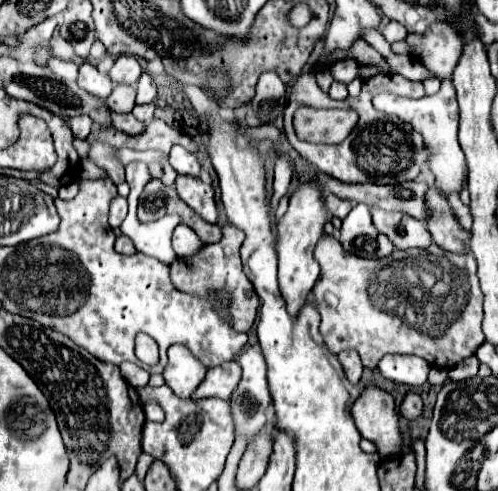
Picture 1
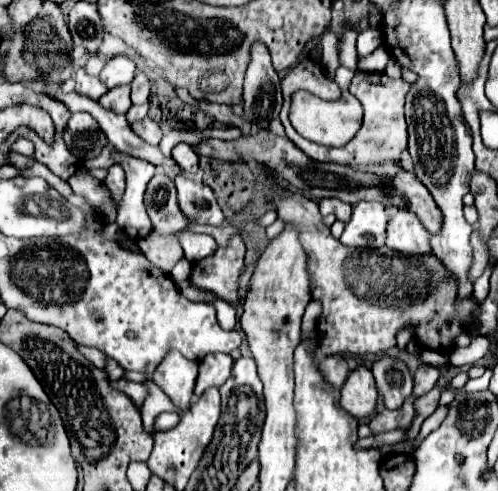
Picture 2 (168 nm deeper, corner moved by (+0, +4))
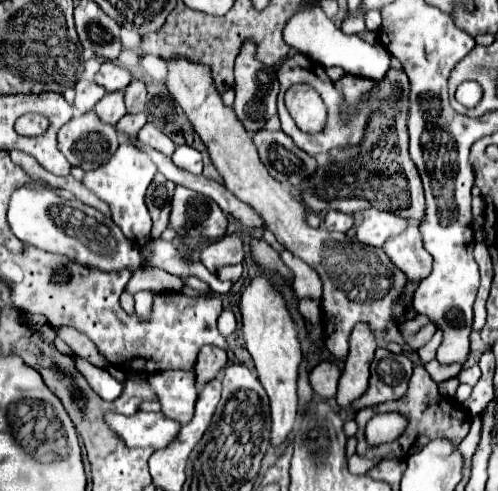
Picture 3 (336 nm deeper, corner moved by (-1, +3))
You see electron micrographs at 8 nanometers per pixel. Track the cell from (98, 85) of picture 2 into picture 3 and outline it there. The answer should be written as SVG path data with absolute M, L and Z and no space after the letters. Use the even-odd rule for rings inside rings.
M80 79L74 87L76 91L76 97L74 97L74 107L82 113L94 109L94 105L104 97L104 87L96 85L94 81L86 81L86 79Z

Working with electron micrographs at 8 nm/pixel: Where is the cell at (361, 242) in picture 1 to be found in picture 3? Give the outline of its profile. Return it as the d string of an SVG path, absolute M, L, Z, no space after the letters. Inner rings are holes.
M366 209L362 211L364 223L356 227L356 237L360 243L382 247L386 239L400 235L408 227L408 219L402 219L394 213L378 211L378 209Z

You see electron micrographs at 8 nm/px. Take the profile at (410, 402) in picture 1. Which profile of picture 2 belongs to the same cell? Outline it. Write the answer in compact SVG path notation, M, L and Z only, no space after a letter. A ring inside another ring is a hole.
M383 358L377 360L371 368L379 394L383 396L383 402L389 410L397 410L403 406L403 402L413 392L413 378L407 370L407 366L401 360L395 358Z

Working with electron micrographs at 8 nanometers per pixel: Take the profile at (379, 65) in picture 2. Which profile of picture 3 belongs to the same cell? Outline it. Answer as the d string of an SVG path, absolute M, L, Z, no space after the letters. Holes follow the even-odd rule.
M316 1L316 5L312 5L312 9L304 9L304 13L296 13L296 17L292 17L288 21L288 25L284 27L284 41L304 53L306 57L310 57L312 61L324 65L324 67L342 67L346 73L350 75L360 75L360 77L368 77L374 81L380 81L380 77L386 75L388 71L388 51L380 45L370 45L366 41L362 41L358 35L344 35L322 11L320 3Z

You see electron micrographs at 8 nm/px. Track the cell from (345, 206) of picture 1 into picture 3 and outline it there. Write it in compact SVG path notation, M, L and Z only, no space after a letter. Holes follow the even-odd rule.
M328 211L326 217L324 217L324 227L328 231L346 233L348 229L352 229L352 225L354 225L354 219L346 213L340 213L340 211Z

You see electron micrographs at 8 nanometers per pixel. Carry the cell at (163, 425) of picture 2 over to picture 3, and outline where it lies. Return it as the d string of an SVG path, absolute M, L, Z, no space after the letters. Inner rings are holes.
M140 411L132 417L118 415L118 413L104 413L106 425L118 437L124 441L126 447L152 447L152 449L164 449L180 431L180 425L176 421L166 419L162 413L154 411Z

